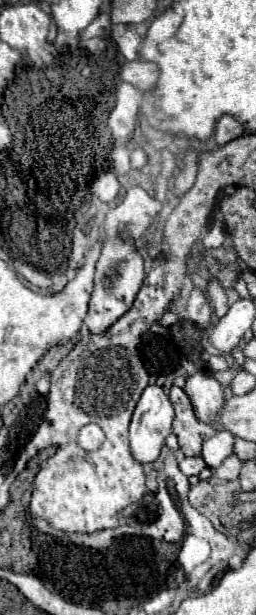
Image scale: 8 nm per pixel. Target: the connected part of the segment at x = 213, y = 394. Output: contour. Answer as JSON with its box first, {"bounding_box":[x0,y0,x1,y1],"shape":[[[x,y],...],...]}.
{"bounding_box":[184,372,224,424],"shape":[[[196,372],[194,376],[190,376],[186,380],[184,392],[188,394],[188,398],[194,406],[196,418],[200,422],[214,424],[218,412],[224,406],[224,390],[222,390],[220,382],[214,380],[206,372]]]}

